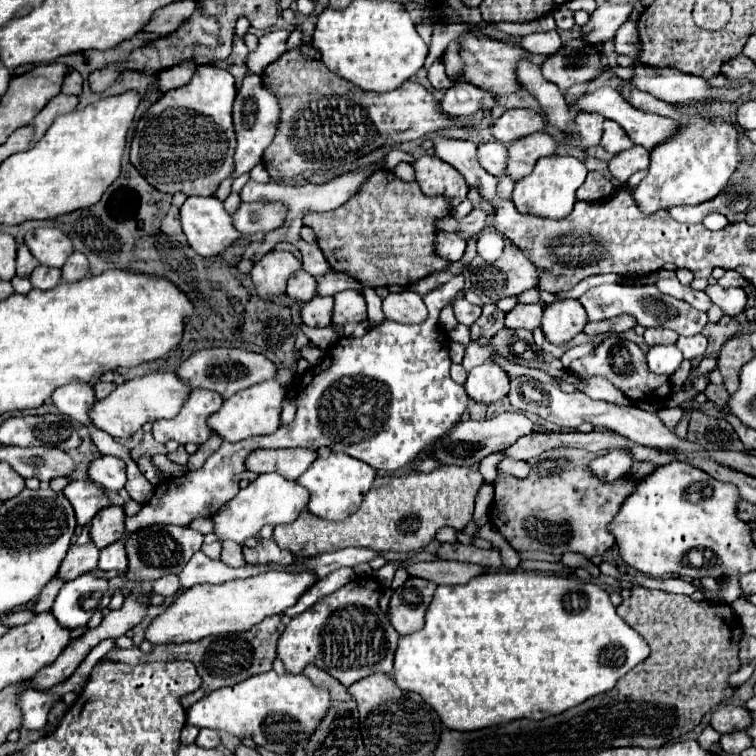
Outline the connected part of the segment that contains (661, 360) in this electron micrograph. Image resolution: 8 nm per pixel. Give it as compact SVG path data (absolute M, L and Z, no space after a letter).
M656 344L650 346L648 350L648 366L654 374L664 374L664 376L672 376L680 364L682 364L682 354L674 344Z

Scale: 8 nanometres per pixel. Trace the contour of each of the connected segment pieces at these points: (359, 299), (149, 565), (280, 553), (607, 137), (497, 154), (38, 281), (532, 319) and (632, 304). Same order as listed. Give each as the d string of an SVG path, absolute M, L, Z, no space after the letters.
M344 290L334 296L334 314L332 314L334 324L364 322L366 318L368 316L364 306L364 296L358 290Z
M150 526L138 530L130 538L126 538L126 552L128 552L128 580L158 580L168 574L180 574L186 562L202 548L204 534L192 528L180 526Z
M258 538L258 544L254 548L246 548L244 546L244 560L248 564L268 564L268 562L276 562L276 564L292 564L296 558L290 550L280 548L274 540L264 540Z
M606 120L604 122L604 132L602 132L602 140L600 140L600 146L612 154L618 154L622 150L628 150L632 146L632 140L628 138L628 134L624 134L622 126L612 122L612 120Z
M488 142L478 146L476 154L478 164L492 176L502 176L506 170L506 160L508 160L508 150L500 142Z
M38 266L32 276L30 276L30 282L34 288L38 290L48 290L48 288L54 288L56 284L60 284L60 270L58 268L48 268L48 266Z
M516 304L504 318L504 326L506 328L526 328L526 330L534 330L540 326L542 320L542 306L538 304Z
M602 284L592 290L588 290L582 298L580 304L584 306L588 318L592 322L606 320L606 318L616 318L624 314L632 314L636 322L644 328L670 328L676 330L682 336L694 336L700 334L702 328L708 324L708 316L696 308L692 308L688 302L682 302L672 296L664 296L654 284L642 284L642 286L628 286L628 284Z

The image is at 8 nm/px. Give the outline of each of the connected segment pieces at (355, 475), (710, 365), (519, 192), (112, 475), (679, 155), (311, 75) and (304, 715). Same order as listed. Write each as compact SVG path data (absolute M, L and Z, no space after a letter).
M328 452L328 454L318 454L318 458L298 478L298 482L310 492L308 510L314 516L320 516L326 520L344 520L360 508L374 478L376 478L376 472L366 462L360 462L344 452Z
M708 356L708 358L704 358L704 360L700 362L700 366L692 372L691 376L693 378L700 376L700 374L704 374L704 376L706 376L710 370L714 370L714 368L716 368L716 360L718 360L716 356Z
M544 156L536 162L530 176L518 180L512 192L512 202L518 208L520 214L532 214L542 218L564 218L572 212L572 206L576 202L576 190L584 182L588 170L584 162L580 162L574 156Z
M100 456L90 462L88 478L106 490L120 490L126 484L126 464L114 456Z
M692 106L676 108L690 118L690 124L682 124L676 136L652 150L648 176L632 190L632 198L644 216L672 206L702 204L708 198L714 198L726 186L732 170L736 170L742 158L736 144L738 134L732 124L726 124L720 118L706 122Z
M310 44L284 52L264 70L262 80L280 102L280 124L272 144L262 156L272 180L294 178L306 170L350 170L358 158L384 144L392 146L418 140L430 132L462 126L458 120L446 118L440 112L438 102L434 102L424 86L408 80L392 92L364 92L356 84L330 72L324 62L316 58L316 48Z
M274 670L256 674L232 688L216 690L204 696L200 702L188 708L188 724L198 728L226 730L236 738L252 738L258 746L284 754L288 750L296 750L298 742L308 738L320 718L324 718L326 708L330 704L328 690L318 688L304 674L282 674L278 676Z

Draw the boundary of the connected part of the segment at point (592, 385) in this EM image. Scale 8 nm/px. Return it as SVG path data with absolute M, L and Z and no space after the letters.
M592 376L588 380L582 380L578 384L578 390L584 392L586 396L594 398L594 400L606 400L606 402L614 402L614 404L624 404L628 406L630 400L606 378L602 376Z

